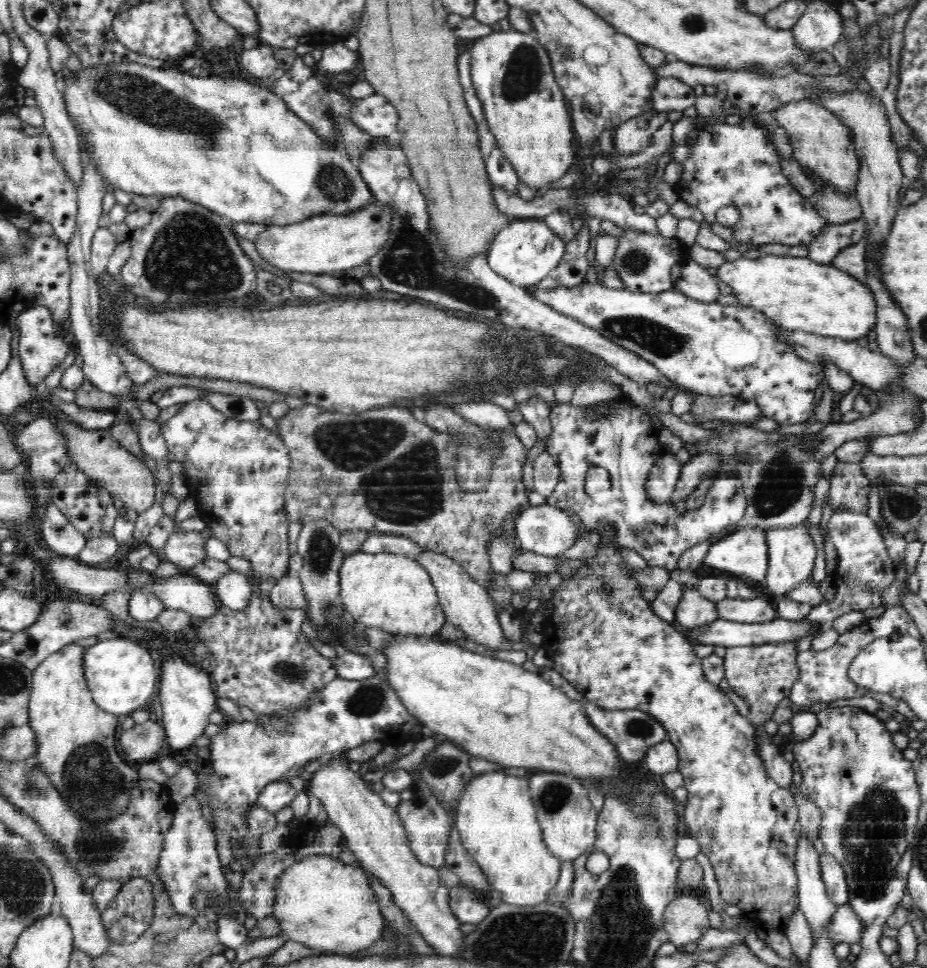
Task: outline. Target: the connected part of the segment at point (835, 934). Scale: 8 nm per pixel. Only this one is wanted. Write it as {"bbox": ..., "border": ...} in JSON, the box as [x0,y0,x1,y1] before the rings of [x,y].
{"bbox":[827,904,864,945],"border":[[[844,904],[844,906],[838,905],[836,908],[836,914],[834,914],[834,919],[827,932],[834,943],[848,943],[850,945],[856,944],[858,940],[862,939],[864,928],[864,924],[856,912],[848,904]]]}

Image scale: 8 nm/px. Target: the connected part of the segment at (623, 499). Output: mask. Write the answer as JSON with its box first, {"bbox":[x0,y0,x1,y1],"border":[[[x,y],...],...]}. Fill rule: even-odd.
{"bbox":[544,395,747,572],"border":[[[626,395],[599,402],[607,409],[597,417],[592,415],[596,403],[582,408],[572,403],[558,402],[549,406],[552,430],[544,450],[558,460],[560,482],[547,497],[547,503],[560,509],[572,508],[581,522],[594,531],[602,522],[610,523],[614,527],[614,540],[610,540],[612,545],[634,550],[646,560],[648,566],[672,572],[678,569],[678,560],[686,548],[692,548],[736,524],[744,516],[747,500],[741,480],[724,476],[714,478],[700,508],[687,510],[681,515],[674,503],[652,502],[646,493],[646,482],[652,467],[665,452],[648,413],[630,402]],[[594,466],[602,466],[609,472],[614,496],[606,506],[598,506],[584,492],[586,474]]]}

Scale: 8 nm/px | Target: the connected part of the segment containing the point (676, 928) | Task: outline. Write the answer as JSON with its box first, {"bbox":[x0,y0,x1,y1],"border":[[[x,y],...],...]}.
{"bbox":[663,895,711,949],"border":[[[678,895],[666,907],[663,918],[669,942],[679,949],[698,941],[711,928],[706,906],[694,896]]]}

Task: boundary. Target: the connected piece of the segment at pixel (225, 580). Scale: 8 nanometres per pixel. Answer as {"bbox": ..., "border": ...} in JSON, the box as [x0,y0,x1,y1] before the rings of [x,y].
{"bbox":[216,571,252,610],"border":[[[238,571],[228,572],[218,578],[216,594],[223,607],[234,610],[246,610],[252,598],[252,586],[249,577]]]}

